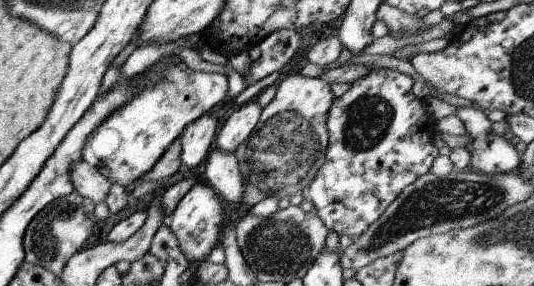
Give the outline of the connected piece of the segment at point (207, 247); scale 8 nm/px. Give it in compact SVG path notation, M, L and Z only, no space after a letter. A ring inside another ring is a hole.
M203 181L194 184L194 187L191 187L190 191L177 203L176 209L168 217L167 224L178 239L178 247L182 249L182 253L193 266L208 260L210 252L220 240L221 231L224 228L223 221L222 199L208 183Z

